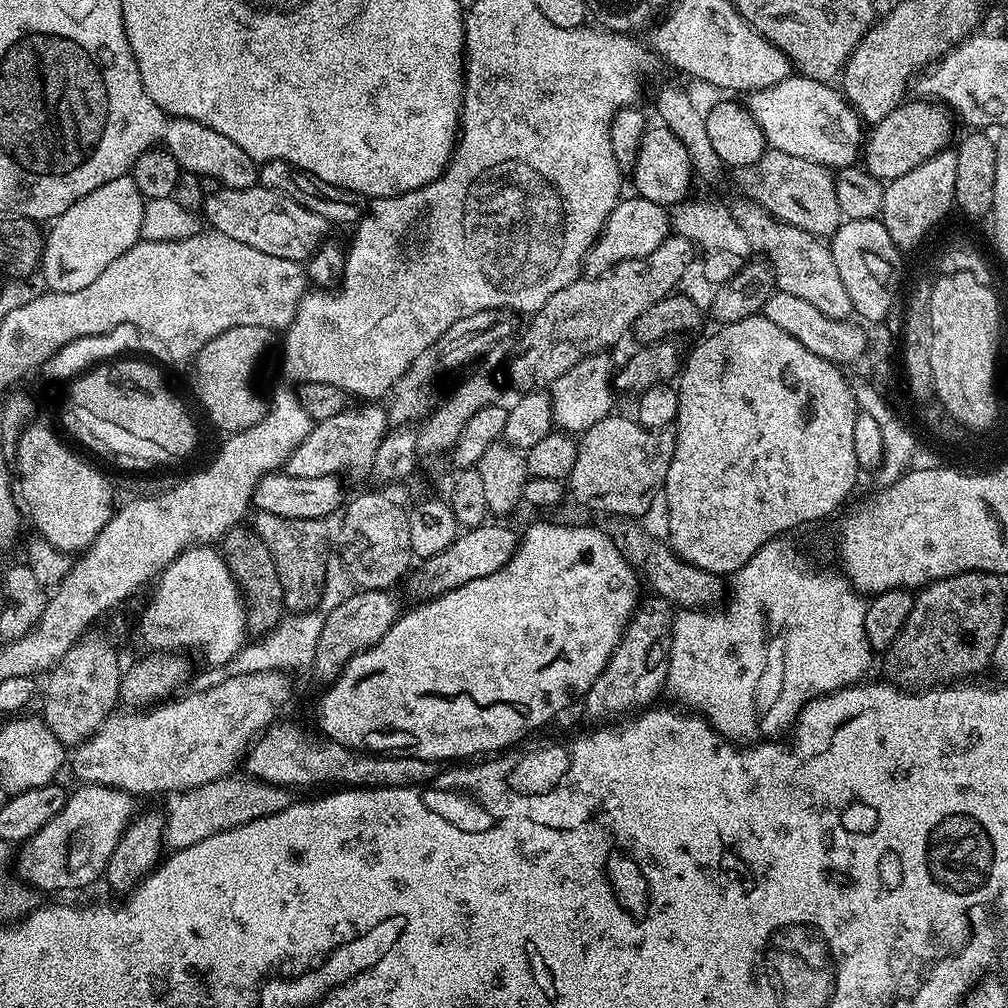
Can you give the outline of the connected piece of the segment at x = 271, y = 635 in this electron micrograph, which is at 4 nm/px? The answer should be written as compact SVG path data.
M325 560L324 588L320 591L318 606L313 606L303 612L285 615L269 632L245 643L240 653L226 665L227 671L233 676L258 674L259 672L292 674L295 668L304 668L307 664L309 667L316 658L318 634L322 632L325 615L330 610L334 610L334 606L342 606L342 602L346 602L346 598L351 592L353 589L344 588L344 572L340 572L340 568L336 568L336 564L329 564Z

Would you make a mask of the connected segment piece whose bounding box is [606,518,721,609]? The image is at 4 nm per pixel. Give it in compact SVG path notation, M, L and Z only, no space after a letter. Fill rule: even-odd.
M612 518L607 521L606 531L609 538L616 543L618 550L628 559L633 569L649 584L655 595L664 597L669 604L681 609L712 606L720 596L721 577L715 571L699 568L681 560L663 539L655 540L648 532L639 528L639 523L628 518Z

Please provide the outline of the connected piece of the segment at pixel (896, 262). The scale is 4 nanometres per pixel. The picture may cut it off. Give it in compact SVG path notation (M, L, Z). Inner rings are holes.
M844 220L840 227L830 237L834 263L838 266L839 277L850 296L852 311L864 322L887 321L892 307L896 304L896 287L900 284L900 256L901 249L896 247L894 238L886 230L883 220Z

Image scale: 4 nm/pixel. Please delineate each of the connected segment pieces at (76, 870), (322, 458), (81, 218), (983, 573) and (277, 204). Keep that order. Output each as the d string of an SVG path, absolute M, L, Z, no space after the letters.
M81 783L76 787L80 788L67 793L62 810L58 810L54 818L50 818L40 830L19 845L20 853L17 856L15 853L14 872L17 872L15 875L29 889L41 888L44 892L64 892L67 888L84 888L87 884L94 883L99 876L101 879L105 875L108 859L118 838L133 818L133 793L123 792L120 788L111 788L105 784Z
M364 402L361 408L349 406L332 418L313 423L308 436L293 450L286 470L298 478L318 478L345 474L351 468L371 469L372 459L386 435L390 421L388 413L379 403Z
M131 175L119 176L106 182L106 186L98 186L98 190L90 190L90 194L74 202L70 210L51 221L49 228L52 229L47 229L44 238L44 257L40 259L39 266L39 271L44 277L45 289L50 292L82 290L85 286L90 286L90 282L94 282L94 278L98 278L98 274L102 274L102 270L106 270L106 266L114 262L114 258L126 254L130 246L139 244L144 230L145 203L144 196Z
M969 570L925 583L915 593L912 606L897 630L896 637L883 649L884 668L893 676L889 677L896 682L908 682L904 680L924 680L927 676L941 676L941 681L948 682L953 678L965 677L962 675L966 672L989 667L993 647L1000 637L1000 631L1006 627L1004 584L999 579L1003 580L992 570Z
M221 186L216 194L205 196L202 216L211 231L226 234L226 238L234 238L234 242L254 246L254 250L262 250L262 254L274 254L274 258L286 258L297 262L307 261L316 245L325 239L329 235L328 231L330 231L330 225L326 218L306 210L306 206L298 206L298 202L294 202L289 196L284 196L281 192L261 186L255 188L226 188Z

